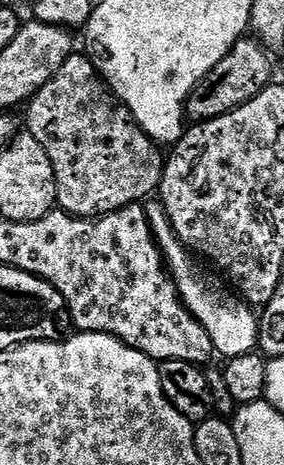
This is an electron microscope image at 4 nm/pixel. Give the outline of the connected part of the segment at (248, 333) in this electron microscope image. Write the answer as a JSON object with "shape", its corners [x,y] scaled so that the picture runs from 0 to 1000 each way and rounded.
{"shape":[[[539,439],[532,445],[525,441],[514,458],[521,480],[535,486],[535,508],[563,533],[606,609],[620,615],[620,630],[630,632],[637,649],[676,673],[690,692],[711,697],[711,705],[725,705],[746,733],[750,755],[771,768],[778,761],[778,772],[789,774],[891,759],[915,733],[915,697],[891,660],[863,654],[842,639],[820,637],[813,630],[785,632],[754,609],[732,606],[729,594],[690,574],[694,557],[620,510],[570,443]]]}

